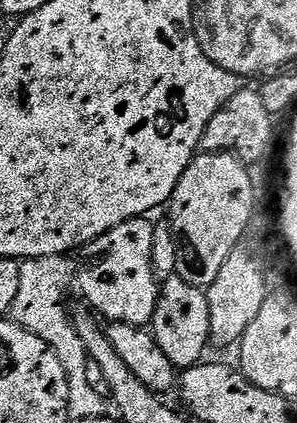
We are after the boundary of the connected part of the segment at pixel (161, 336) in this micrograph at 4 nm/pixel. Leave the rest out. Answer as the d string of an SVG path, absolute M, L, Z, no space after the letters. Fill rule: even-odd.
M178 274L165 278L160 289L157 309L150 324L154 339L176 369L189 369L205 358L203 355L212 339L206 292L201 286L188 283Z

